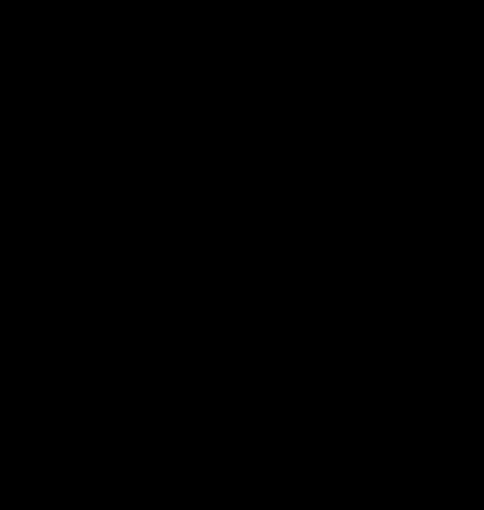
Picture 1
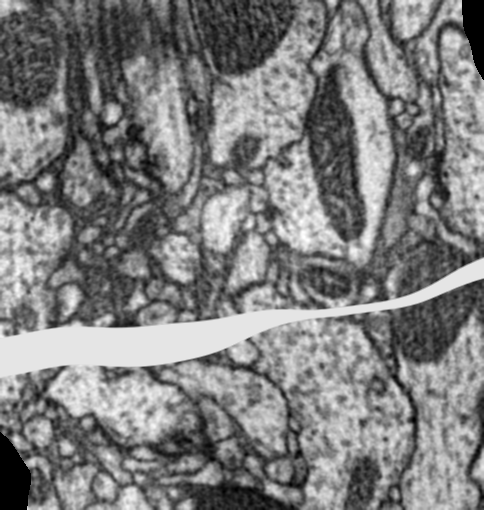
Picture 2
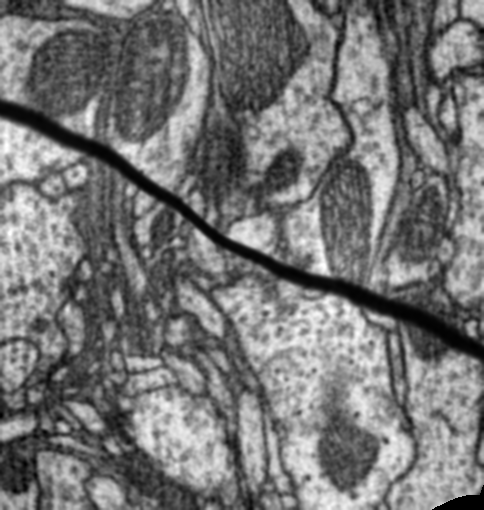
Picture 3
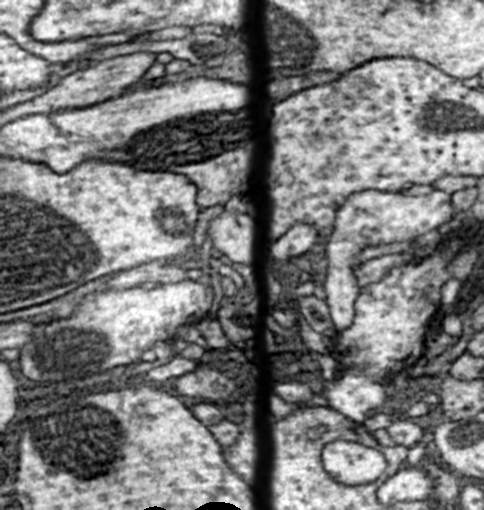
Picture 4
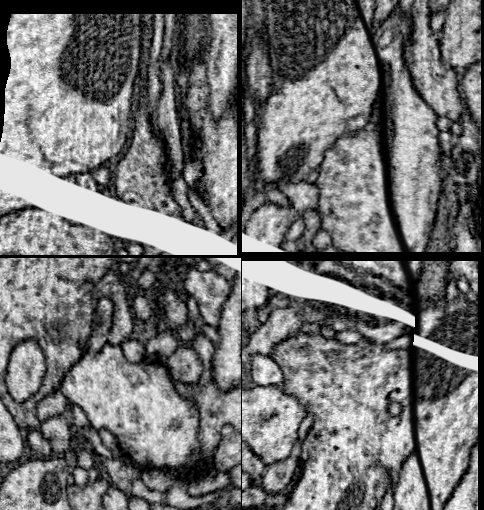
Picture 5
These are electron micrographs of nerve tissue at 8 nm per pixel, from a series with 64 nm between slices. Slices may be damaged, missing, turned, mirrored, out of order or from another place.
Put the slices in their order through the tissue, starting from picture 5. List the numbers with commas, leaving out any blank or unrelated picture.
5, 2, 4, 3

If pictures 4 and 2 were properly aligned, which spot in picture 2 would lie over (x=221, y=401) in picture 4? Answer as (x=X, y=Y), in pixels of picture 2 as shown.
(x=63, y=191)

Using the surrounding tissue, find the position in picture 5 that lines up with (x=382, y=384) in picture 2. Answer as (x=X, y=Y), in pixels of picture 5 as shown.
(x=400, y=410)

